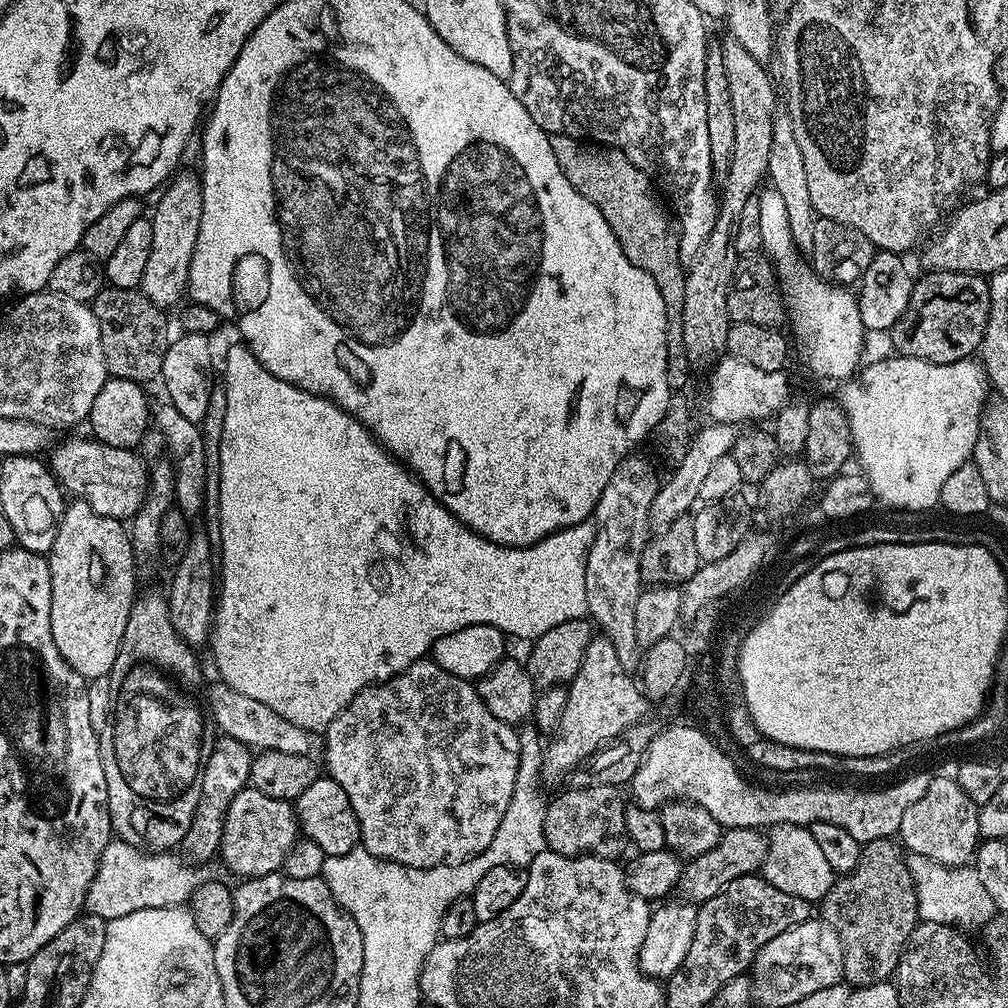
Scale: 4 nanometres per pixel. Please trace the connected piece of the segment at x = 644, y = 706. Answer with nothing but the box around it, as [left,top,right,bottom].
[540,634,650,785]

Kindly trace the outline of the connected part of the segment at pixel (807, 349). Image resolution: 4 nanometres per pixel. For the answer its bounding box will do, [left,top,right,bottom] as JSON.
[758,186,866,382]

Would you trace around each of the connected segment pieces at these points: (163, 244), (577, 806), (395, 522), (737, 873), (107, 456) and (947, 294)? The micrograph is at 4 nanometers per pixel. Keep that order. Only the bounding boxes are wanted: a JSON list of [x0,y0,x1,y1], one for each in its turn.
[[139,172,202,310],[544,784,626,857],[210,342,596,734],[678,828,768,906],[50,438,149,522],[891,270,990,364]]

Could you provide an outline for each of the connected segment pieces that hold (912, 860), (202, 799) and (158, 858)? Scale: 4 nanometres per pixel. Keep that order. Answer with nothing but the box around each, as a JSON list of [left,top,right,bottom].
[[907,855,997,930],[182,735,253,862],[85,838,206,921]]

